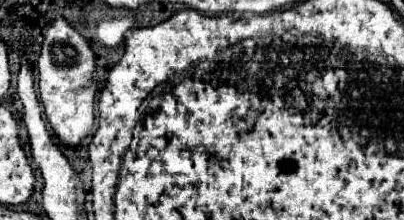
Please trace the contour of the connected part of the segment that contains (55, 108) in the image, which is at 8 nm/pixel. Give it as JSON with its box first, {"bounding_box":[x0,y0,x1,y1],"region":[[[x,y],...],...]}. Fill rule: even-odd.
{"bounding_box":[37,18,97,146],"region":[[[57,18],[47,28],[37,68],[39,68],[39,96],[55,136],[65,146],[77,146],[89,134],[95,122],[97,82],[93,74],[95,54],[91,46],[63,18]]]}

